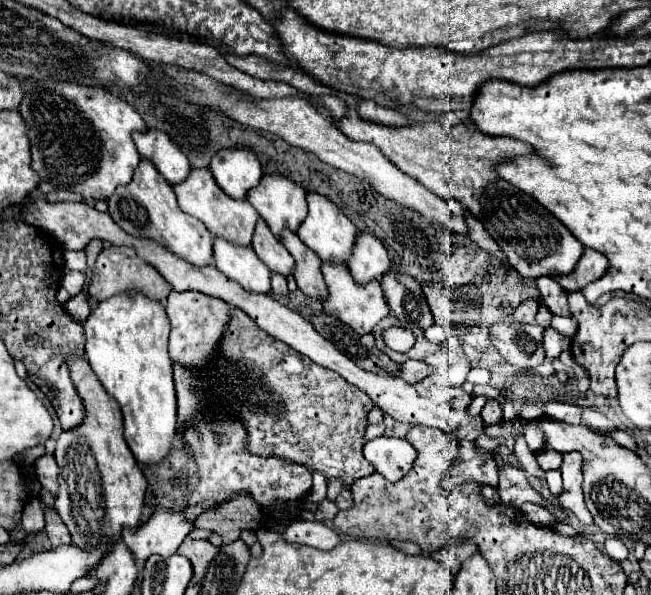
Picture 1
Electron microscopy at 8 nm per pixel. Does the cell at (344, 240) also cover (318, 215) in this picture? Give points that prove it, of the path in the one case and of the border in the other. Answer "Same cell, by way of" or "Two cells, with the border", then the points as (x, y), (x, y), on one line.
Same cell, by way of (333, 230)

